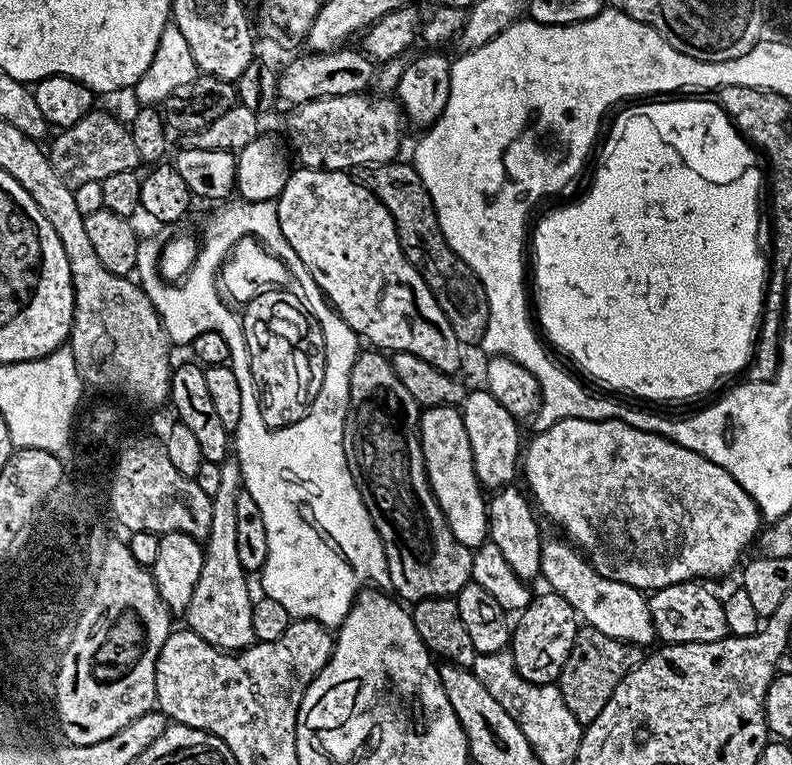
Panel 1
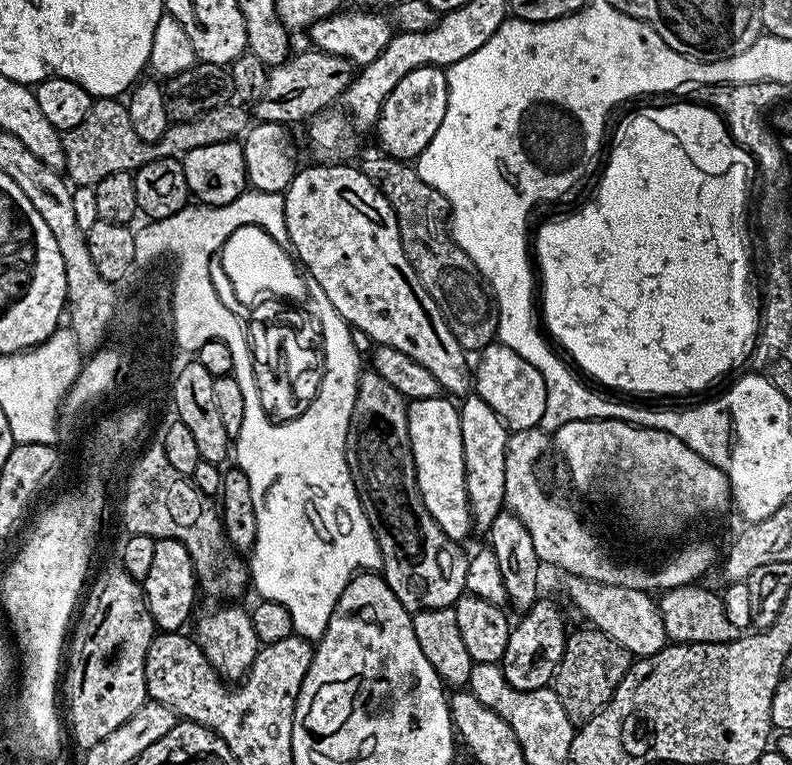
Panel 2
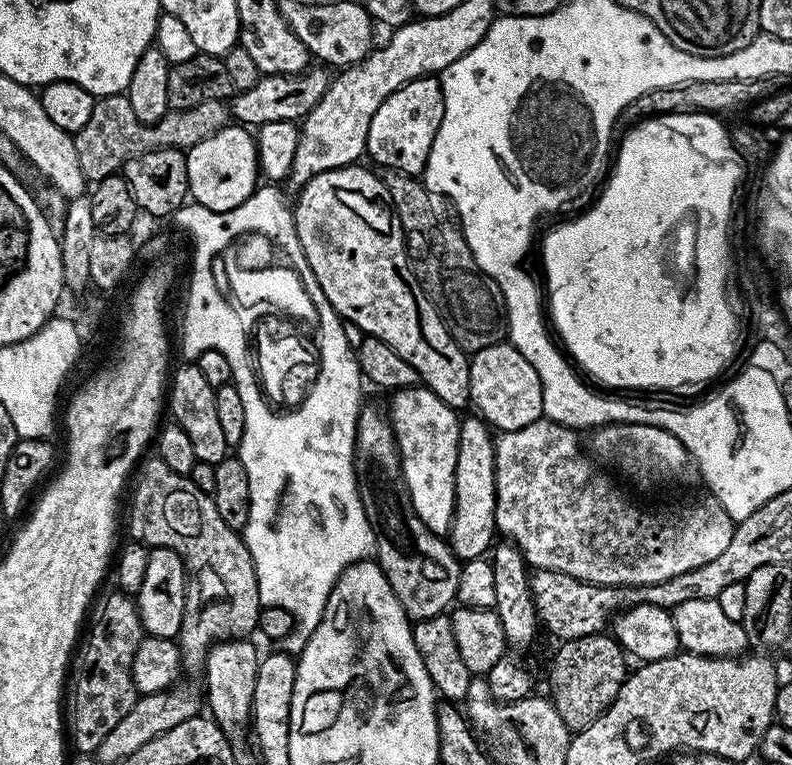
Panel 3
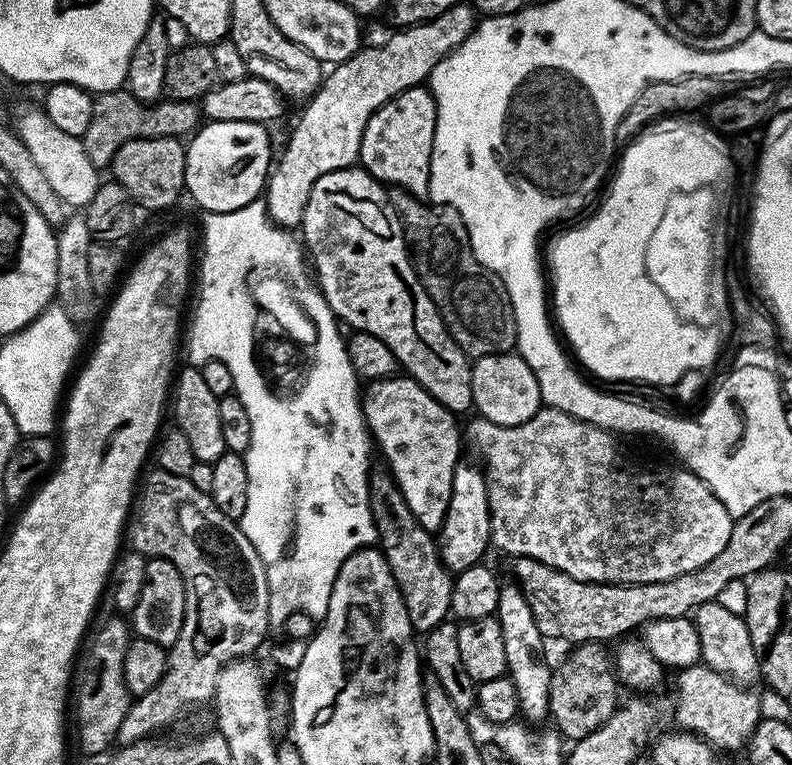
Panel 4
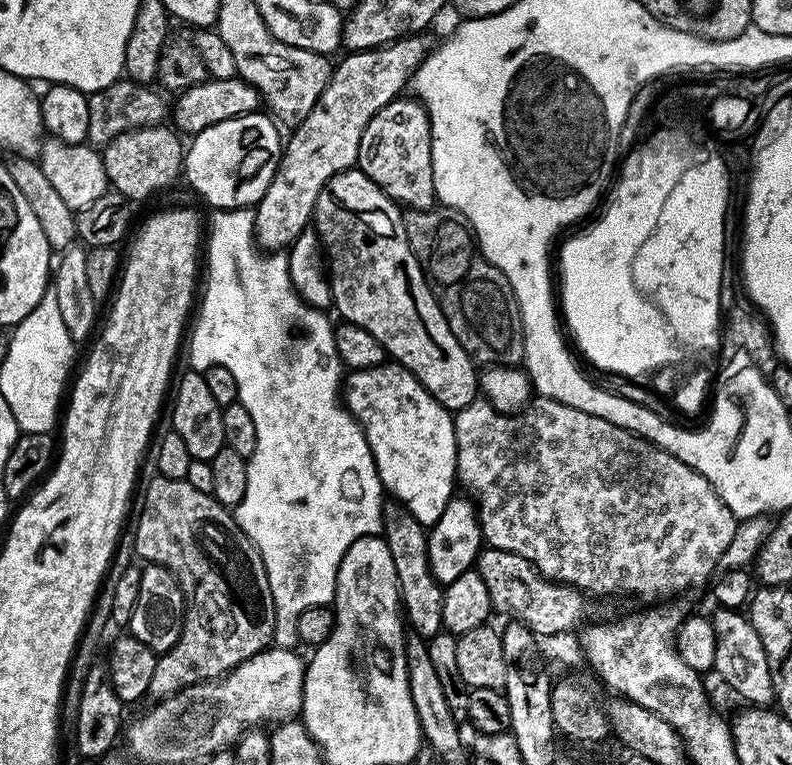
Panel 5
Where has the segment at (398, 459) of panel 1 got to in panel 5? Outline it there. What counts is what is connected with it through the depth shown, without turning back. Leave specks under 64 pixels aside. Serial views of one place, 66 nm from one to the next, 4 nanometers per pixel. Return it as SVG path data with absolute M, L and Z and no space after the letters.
M388 502L384 505L384 527L382 535L390 554L394 557L394 570L398 570L400 603L407 627L426 641L436 636L443 628L442 602L444 588L434 578L428 561L428 532L425 525L417 522L403 504Z

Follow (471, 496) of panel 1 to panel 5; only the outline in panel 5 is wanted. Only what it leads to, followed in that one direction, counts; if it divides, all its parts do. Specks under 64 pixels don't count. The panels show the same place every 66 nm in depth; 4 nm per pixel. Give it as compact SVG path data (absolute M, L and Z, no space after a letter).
M385 362L374 366L373 368L362 368L352 370L347 373L346 383L342 388L342 403L347 408L348 413L360 423L364 429L364 437L372 451L372 457L376 463L376 469L380 475L380 482L384 485L384 491L393 501L403 504L404 509L410 513L413 518L422 525L431 526L434 522L438 522L438 518L442 518L442 510L446 510L446 506L452 500L454 489L457 487L458 477L456 474L456 422L453 413L441 406L430 393L424 389L418 382L418 378L410 370L406 370L401 364L395 362Z

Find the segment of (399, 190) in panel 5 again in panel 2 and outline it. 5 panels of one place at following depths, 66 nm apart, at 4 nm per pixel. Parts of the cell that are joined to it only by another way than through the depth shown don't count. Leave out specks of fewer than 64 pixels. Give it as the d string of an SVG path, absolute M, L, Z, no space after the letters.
M427 64L418 66L418 70L410 70L410 74L406 74L406 78L402 78L394 90L390 90L374 125L374 133L380 139L379 151L396 160L415 161L426 146L430 146L430 138L434 138L438 126L442 126L447 101L448 73L445 69Z

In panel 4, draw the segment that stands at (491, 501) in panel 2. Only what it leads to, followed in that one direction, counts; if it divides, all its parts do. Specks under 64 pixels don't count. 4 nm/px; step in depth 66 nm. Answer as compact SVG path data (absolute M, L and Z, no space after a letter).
M467 458L461 459L454 470L450 502L446 510L446 518L440 531L435 533L436 549L440 551L442 562L448 571L455 574L462 570L470 570L470 566L481 563L485 559L484 551L492 544L490 530L490 506L483 467L479 463L471 464Z

